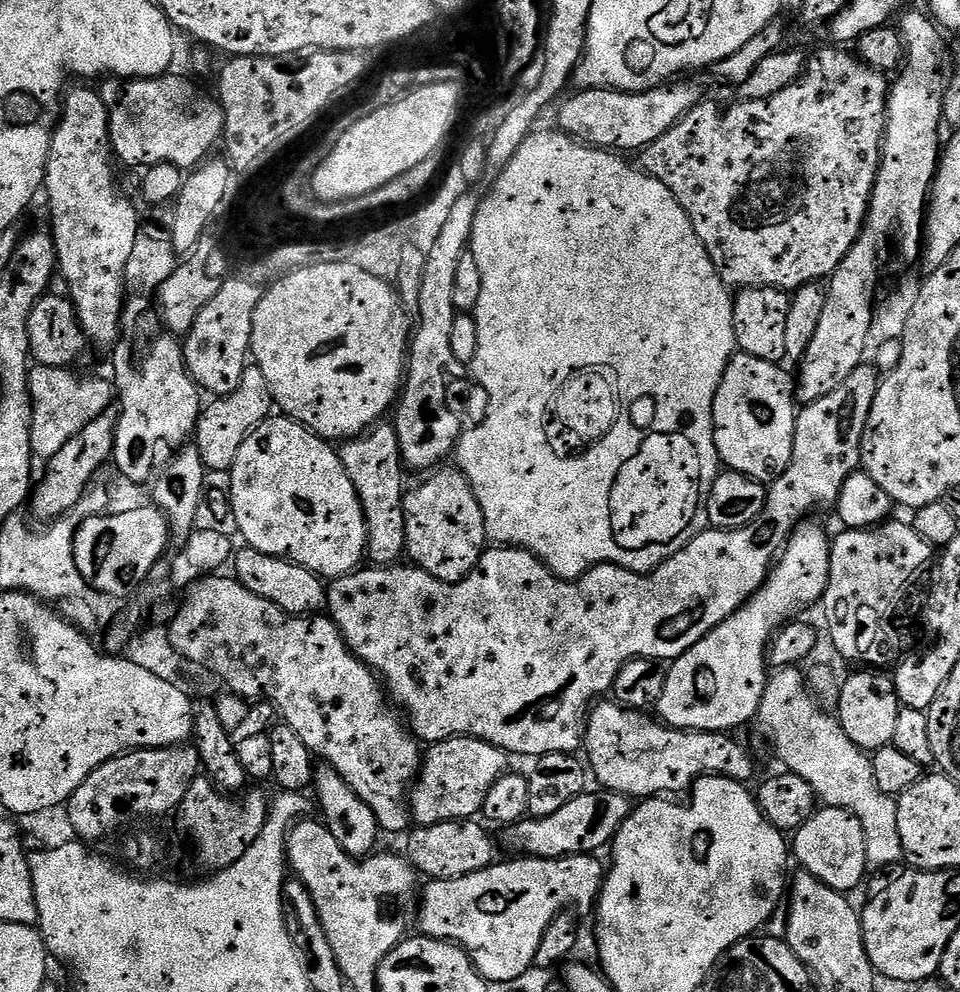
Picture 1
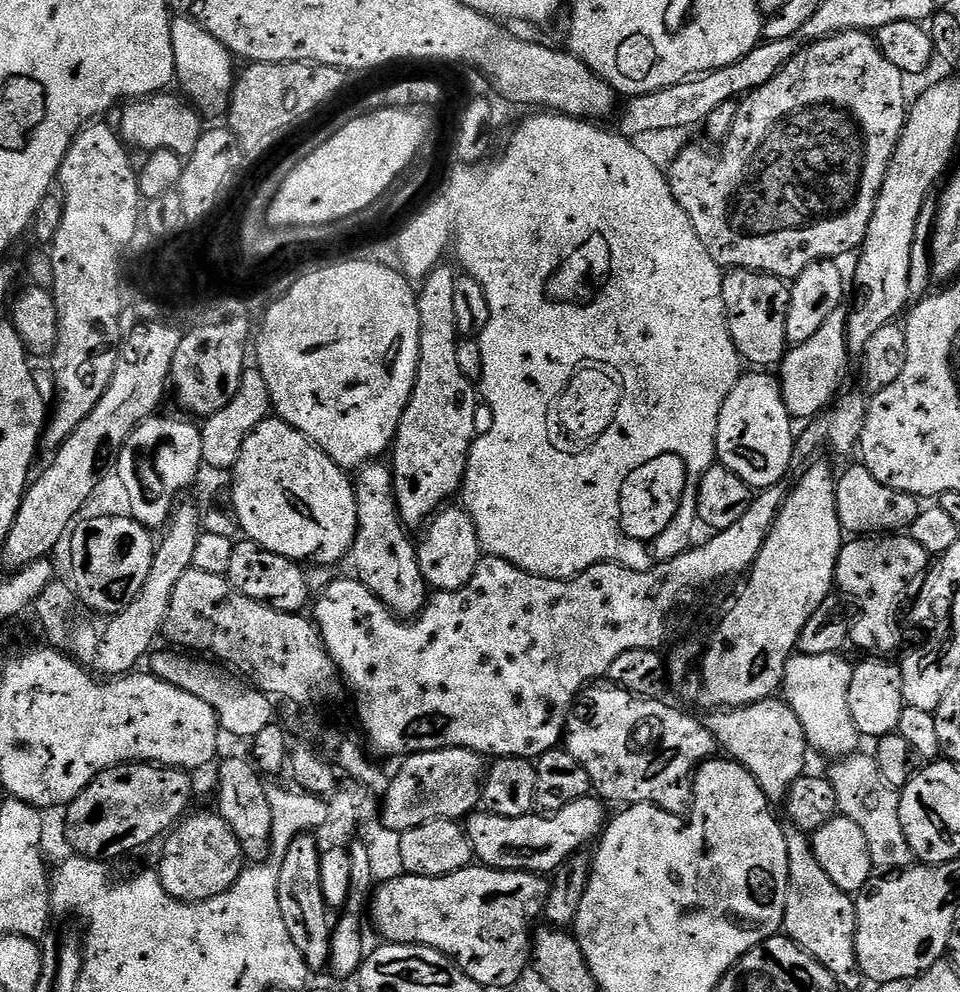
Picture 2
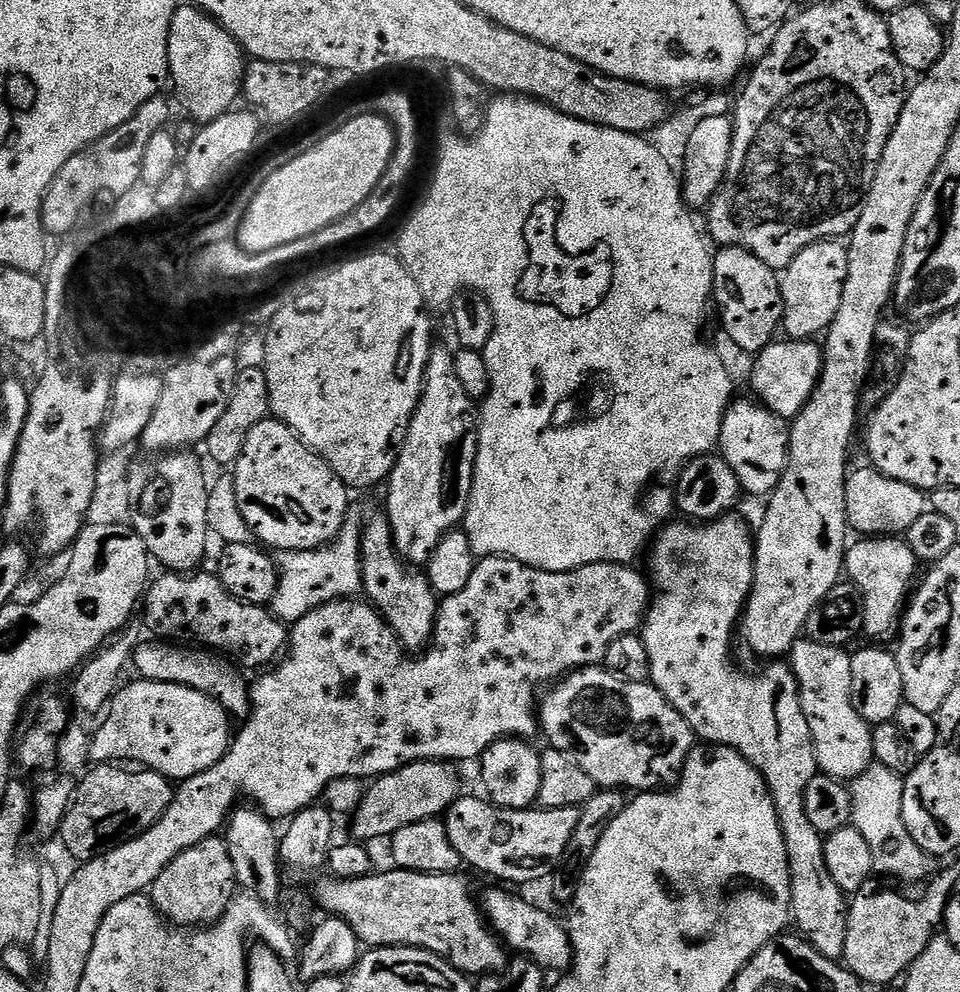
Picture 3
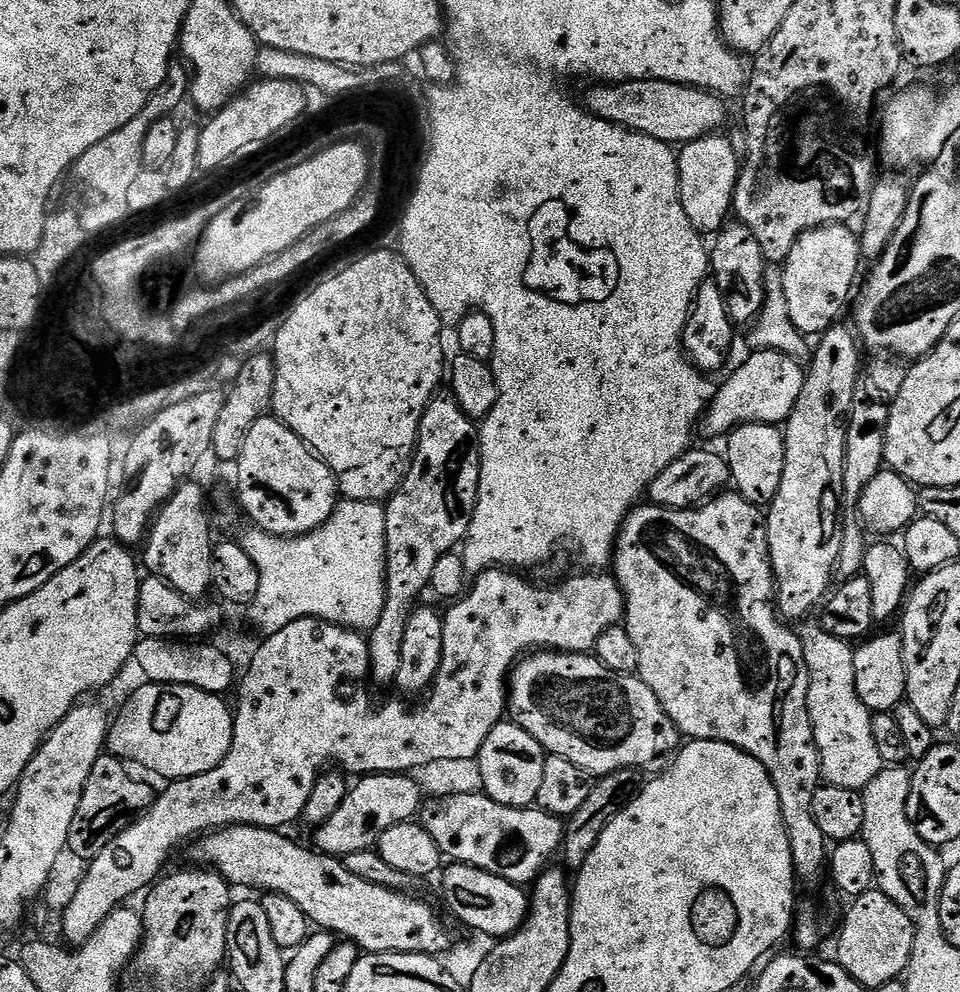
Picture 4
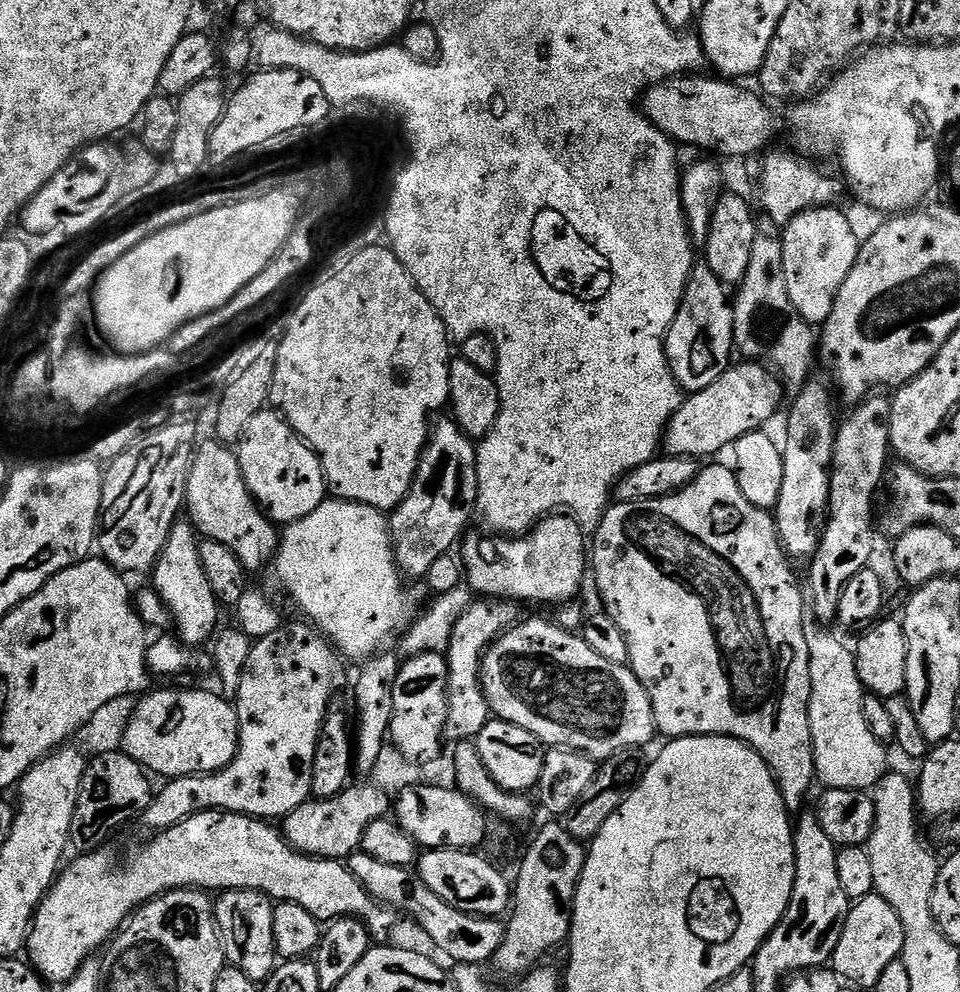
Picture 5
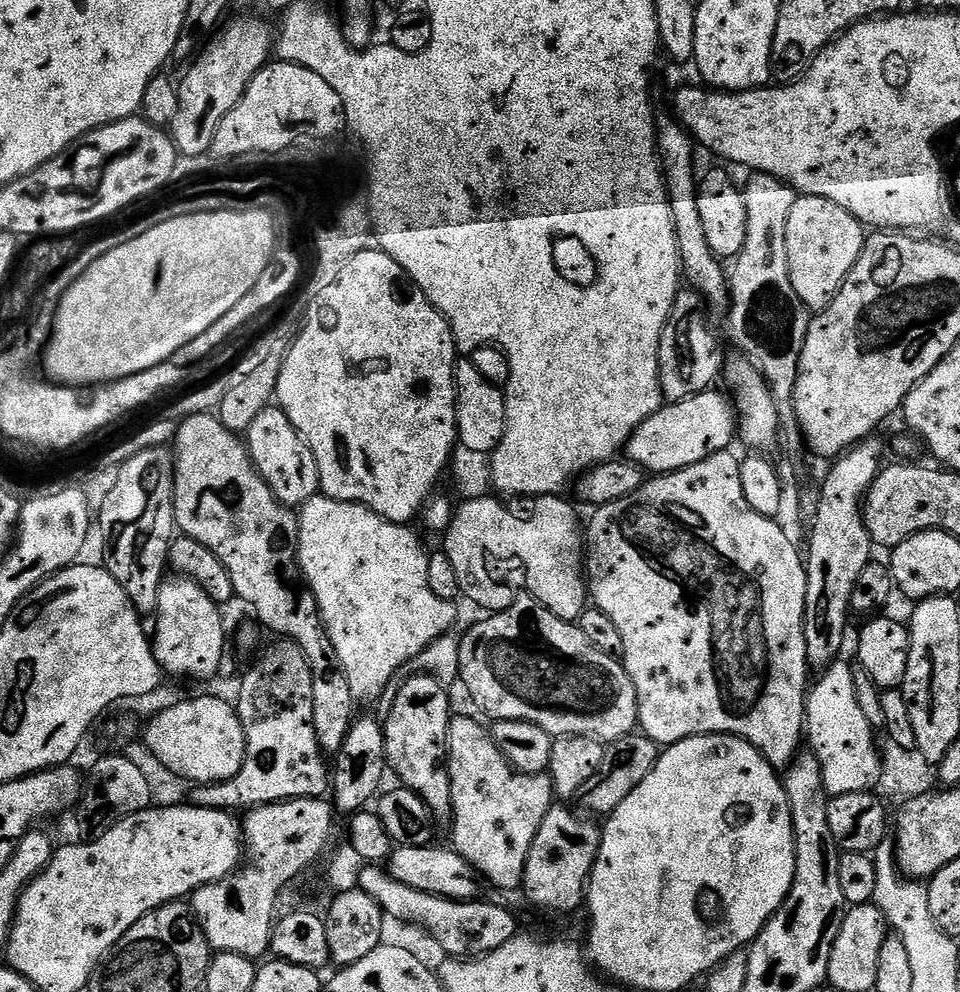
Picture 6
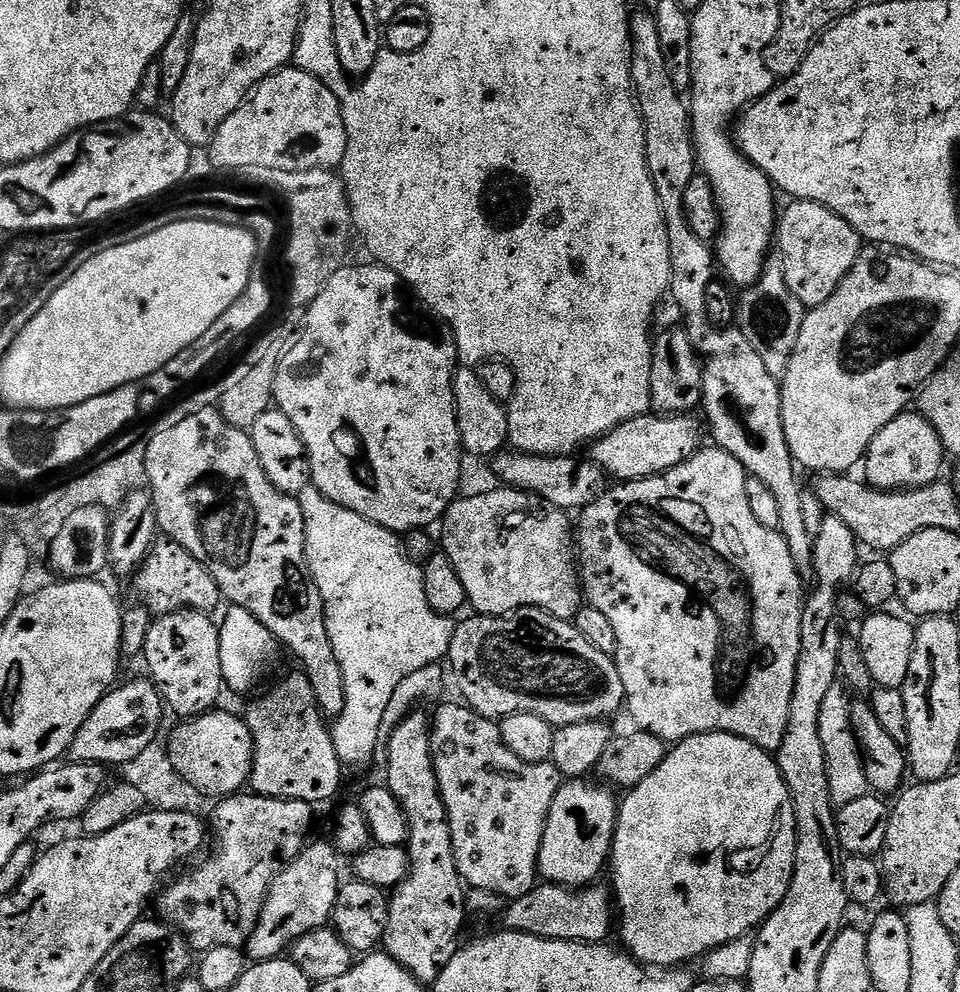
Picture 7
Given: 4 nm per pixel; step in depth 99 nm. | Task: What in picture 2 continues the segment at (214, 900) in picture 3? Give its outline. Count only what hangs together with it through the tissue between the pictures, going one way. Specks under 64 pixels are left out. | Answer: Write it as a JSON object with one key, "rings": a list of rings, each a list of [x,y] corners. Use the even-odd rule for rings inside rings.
{"rings":[[[195,812],[185,815],[175,825],[171,835],[163,841],[164,853],[160,856],[160,868],[158,867],[158,875],[166,894],[191,904],[228,892],[246,867],[242,846],[234,830],[230,830],[219,812]]]}

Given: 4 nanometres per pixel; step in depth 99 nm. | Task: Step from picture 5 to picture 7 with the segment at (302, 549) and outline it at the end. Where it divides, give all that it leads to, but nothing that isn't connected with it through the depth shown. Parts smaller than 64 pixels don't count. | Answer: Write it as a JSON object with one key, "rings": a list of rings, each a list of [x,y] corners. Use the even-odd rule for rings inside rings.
{"rings":[[[314,486],[303,488],[298,493],[298,499],[302,506],[304,525],[306,526],[306,562],[308,563],[312,580],[320,591],[320,597],[324,603],[326,630],[330,634],[330,642],[334,646],[334,658],[338,658],[338,662],[342,666],[344,681],[346,682],[346,706],[342,706],[342,714],[335,717],[334,723],[331,725],[332,741],[334,742],[334,750],[338,754],[341,765],[348,767],[349,764],[350,767],[356,768],[359,764],[373,763],[376,760],[376,749],[381,747],[379,731],[382,727],[382,718],[385,717],[386,706],[389,705],[390,698],[394,695],[394,690],[398,689],[398,684],[405,681],[410,674],[415,674],[418,670],[422,670],[423,667],[430,666],[431,664],[440,664],[447,657],[448,647],[456,633],[457,621],[453,617],[442,615],[441,612],[435,612],[430,606],[430,602],[426,602],[423,567],[419,563],[415,564],[408,557],[408,552],[404,549],[403,542],[400,541],[403,539],[397,533],[386,530],[382,526],[362,518],[362,514],[358,514],[346,506],[338,506],[334,502],[330,502]]]}

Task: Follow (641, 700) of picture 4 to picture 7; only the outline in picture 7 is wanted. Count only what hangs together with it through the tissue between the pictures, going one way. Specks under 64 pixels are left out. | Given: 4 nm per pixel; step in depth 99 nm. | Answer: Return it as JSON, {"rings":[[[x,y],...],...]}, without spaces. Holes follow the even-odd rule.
{"rings":[[[526,607],[520,611],[514,612],[507,616],[483,616],[472,614],[469,620],[460,620],[456,625],[456,633],[448,647],[447,663],[452,663],[452,672],[450,668],[450,676],[456,679],[456,684],[460,687],[463,703],[473,708],[480,716],[485,716],[488,720],[499,721],[501,718],[514,714],[515,712],[525,712],[526,714],[538,714],[538,718],[546,718],[546,722],[550,722],[553,726],[563,726],[566,724],[581,724],[587,720],[607,721],[608,716],[612,716],[616,711],[625,707],[624,687],[622,686],[622,678],[618,678],[618,670],[616,669],[616,661],[611,656],[602,654],[602,650],[590,646],[590,642],[586,642],[586,638],[582,638],[582,634],[578,634],[575,623],[559,620],[551,616],[548,611],[541,608]]]}

